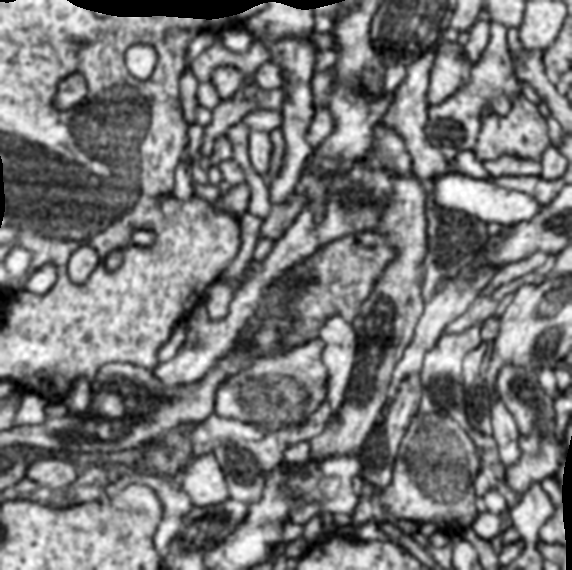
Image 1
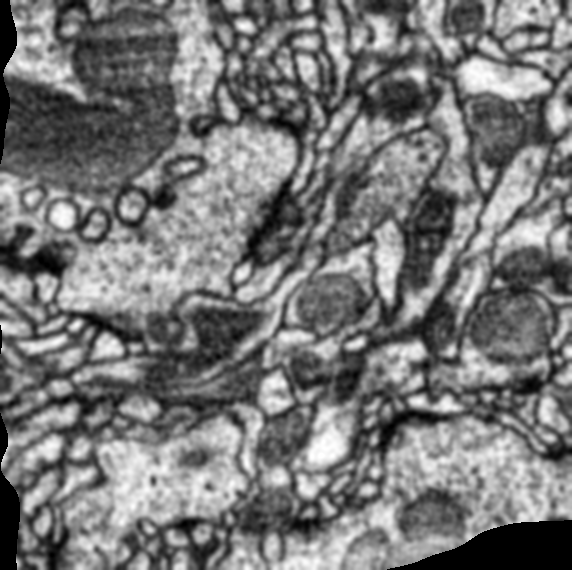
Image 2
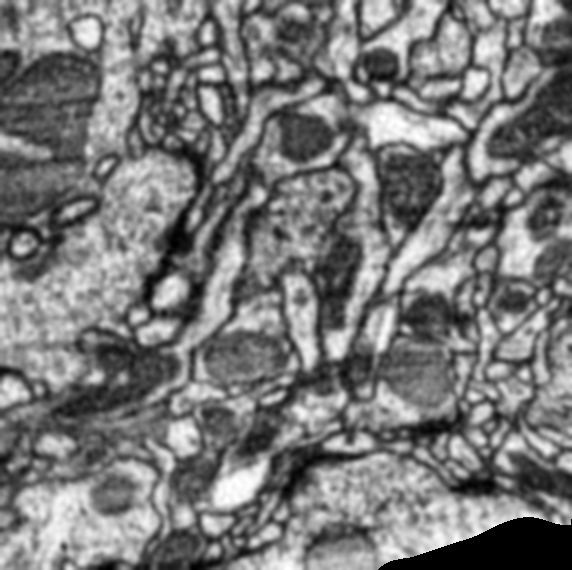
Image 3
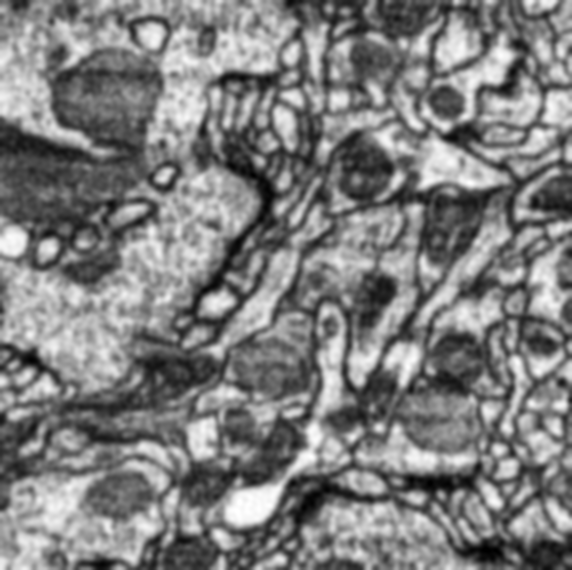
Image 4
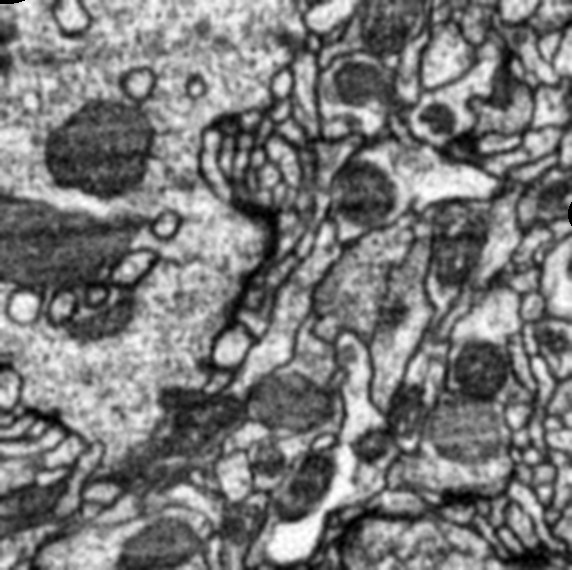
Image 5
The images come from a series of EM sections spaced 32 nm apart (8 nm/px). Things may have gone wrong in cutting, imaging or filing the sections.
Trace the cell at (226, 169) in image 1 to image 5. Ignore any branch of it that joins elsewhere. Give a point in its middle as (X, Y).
(269, 174)

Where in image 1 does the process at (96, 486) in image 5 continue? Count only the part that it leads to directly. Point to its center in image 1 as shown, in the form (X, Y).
(51, 473)

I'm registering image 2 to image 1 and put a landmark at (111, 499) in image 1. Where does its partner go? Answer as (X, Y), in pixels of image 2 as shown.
(198, 431)

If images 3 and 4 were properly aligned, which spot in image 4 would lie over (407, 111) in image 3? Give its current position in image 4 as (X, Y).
(463, 153)

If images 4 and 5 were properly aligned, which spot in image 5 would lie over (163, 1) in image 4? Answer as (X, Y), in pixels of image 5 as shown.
(146, 50)

